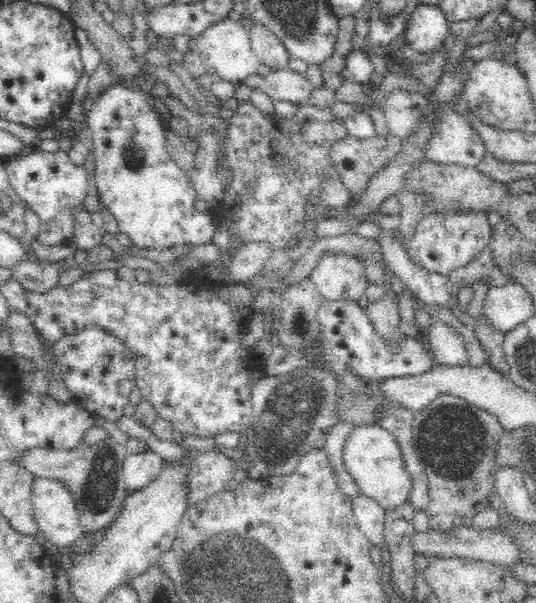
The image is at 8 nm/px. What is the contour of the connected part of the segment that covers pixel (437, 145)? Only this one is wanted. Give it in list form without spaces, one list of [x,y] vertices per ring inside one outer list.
[[[450,110],[427,146],[432,163],[474,167],[486,152],[479,133],[459,113]]]

